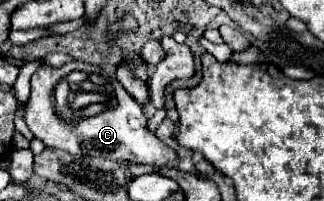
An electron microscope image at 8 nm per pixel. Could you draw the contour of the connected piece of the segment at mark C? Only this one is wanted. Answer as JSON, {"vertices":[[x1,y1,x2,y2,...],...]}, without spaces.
{"vertices":[[42,61,42,65,34,71,30,85,30,97,24,109,24,121,30,127,30,131,34,133,34,137,38,137,46,147,52,149,62,149,68,151,72,155,88,155,88,157,104,157,104,159,112,159,112,161,124,161,128,165,148,165,154,169,162,169,168,165,174,165,174,161,178,159,176,151,168,145,164,145,154,133,150,133,146,129,146,115,142,113,140,103,128,95,128,91,122,85,114,85,116,91,116,105,106,109,100,115,94,117,86,117,80,119,78,123,68,123,62,121,56,111,54,111,54,87,60,79,64,79,68,73,72,71,84,71,88,75,96,73,102,75,102,69,90,63,82,63,82,61,72,61,66,63,62,67,50,67]]}

